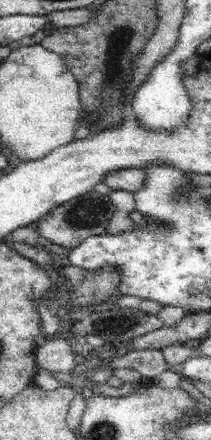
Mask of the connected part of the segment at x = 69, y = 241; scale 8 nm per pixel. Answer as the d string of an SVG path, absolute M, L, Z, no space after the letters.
M92 188L84 195L72 198L49 211L49 214L44 215L38 222L36 232L39 237L47 239L54 245L71 250L80 246L87 238L105 233L113 213L111 199Z

